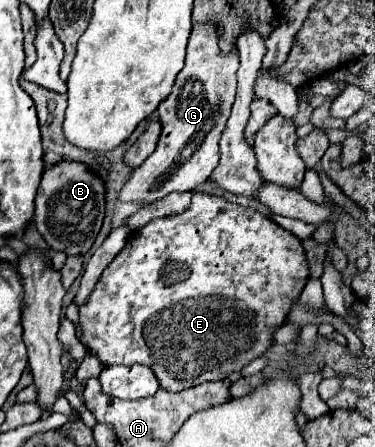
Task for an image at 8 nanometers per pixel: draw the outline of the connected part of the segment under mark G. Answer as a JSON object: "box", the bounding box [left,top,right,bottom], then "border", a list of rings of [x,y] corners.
{"box":[113,20,239,226],"border":[[[213,20],[193,24],[193,32],[187,44],[185,68],[179,72],[171,94],[159,104],[157,114],[163,124],[157,150],[133,170],[129,182],[123,186],[113,226],[125,224],[125,220],[141,206],[151,204],[171,192],[195,190],[205,182],[219,164],[219,136],[231,114],[235,102],[235,72],[239,68],[239,54],[233,48],[229,54],[219,50],[219,28]]]}

